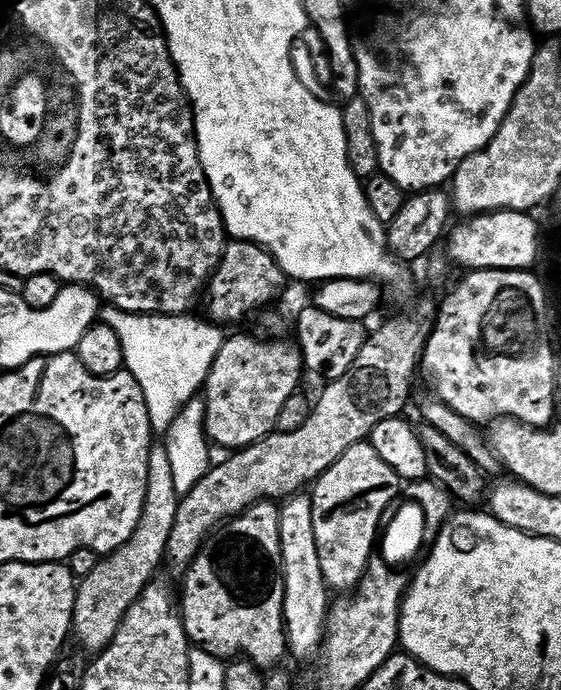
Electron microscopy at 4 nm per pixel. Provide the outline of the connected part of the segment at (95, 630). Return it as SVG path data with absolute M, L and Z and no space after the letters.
M163 442L153 443L148 450L145 500L142 502L141 516L130 538L119 548L101 555L94 570L79 577L76 586L71 631L74 636L76 632L85 653L95 654L106 647L110 638L114 638L114 630L118 630L120 620L134 598L138 598L140 591L157 575L156 567L160 560L162 564L166 556L166 542L170 538L170 526L174 526L177 503L178 495L171 477L166 446Z

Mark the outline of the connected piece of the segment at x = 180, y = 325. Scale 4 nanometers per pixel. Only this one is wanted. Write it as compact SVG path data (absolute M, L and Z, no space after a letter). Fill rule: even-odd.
M106 304L99 309L99 321L113 330L121 344L123 367L138 382L146 402L147 420L155 435L162 436L183 405L201 389L225 333L216 323L180 313L126 312Z

